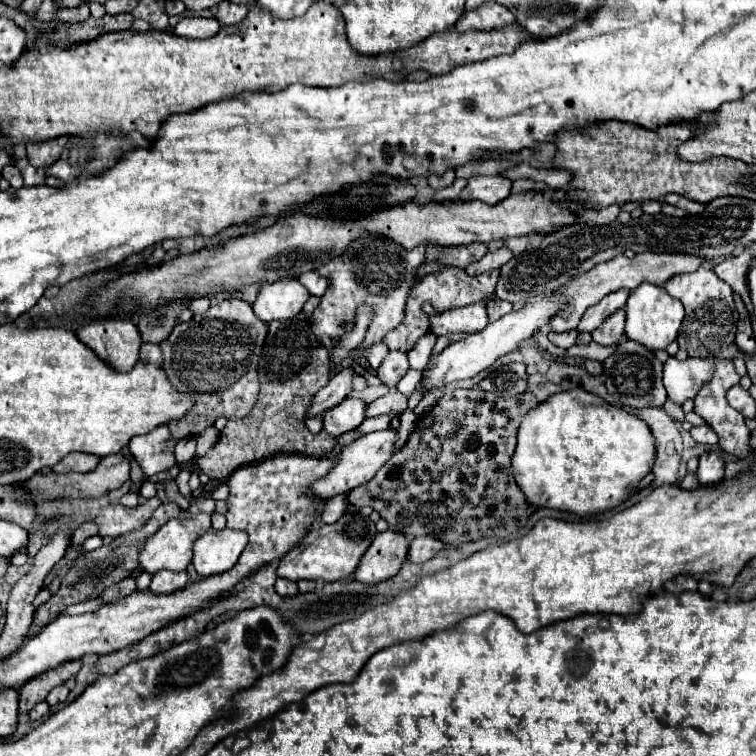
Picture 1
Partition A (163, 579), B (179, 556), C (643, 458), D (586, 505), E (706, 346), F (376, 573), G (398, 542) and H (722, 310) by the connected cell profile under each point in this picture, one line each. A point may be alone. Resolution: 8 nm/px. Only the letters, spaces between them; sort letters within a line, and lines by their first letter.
A
B
C D
E H
F G

